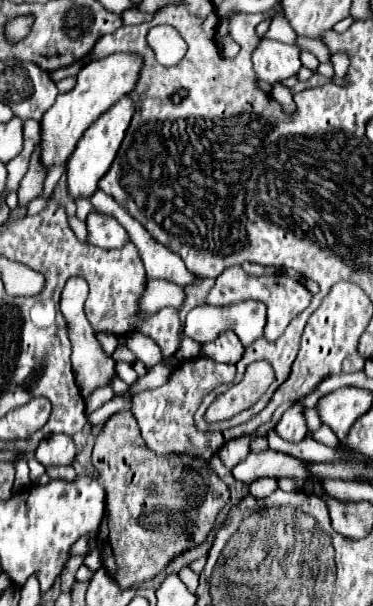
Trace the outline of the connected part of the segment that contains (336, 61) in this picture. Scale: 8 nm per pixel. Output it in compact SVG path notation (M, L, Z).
M337 53L331 57L331 63L333 63L333 69L335 69L335 75L333 77L339 77L343 79L347 75L347 67L349 67L349 57L343 55L343 53Z

